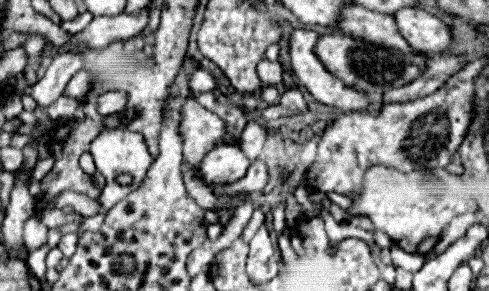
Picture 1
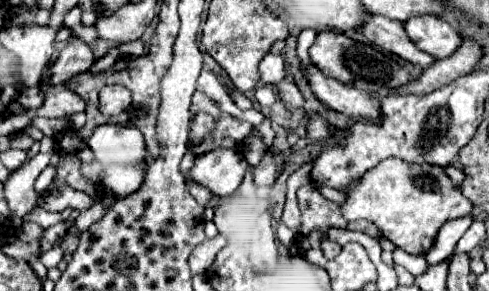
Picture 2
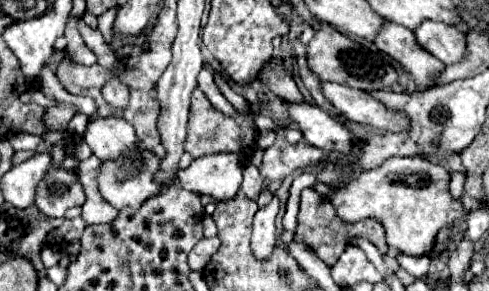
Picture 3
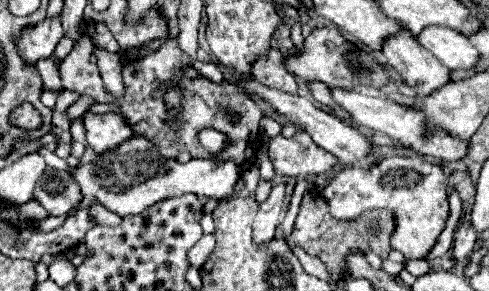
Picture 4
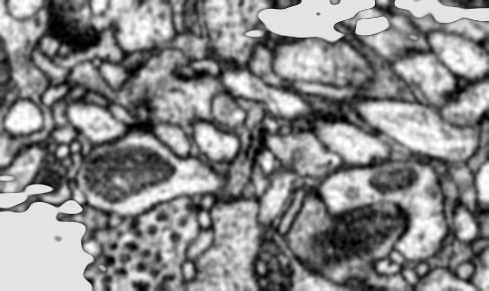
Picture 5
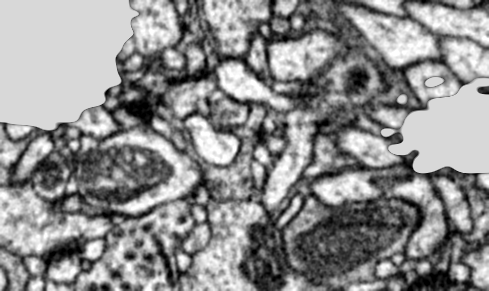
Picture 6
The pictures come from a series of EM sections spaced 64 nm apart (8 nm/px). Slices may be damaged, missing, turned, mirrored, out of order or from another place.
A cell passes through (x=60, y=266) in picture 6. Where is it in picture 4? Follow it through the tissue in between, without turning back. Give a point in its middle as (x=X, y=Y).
(x=62, y=272)

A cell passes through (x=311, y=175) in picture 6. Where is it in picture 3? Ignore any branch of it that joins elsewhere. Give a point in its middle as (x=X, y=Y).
(x=284, y=157)

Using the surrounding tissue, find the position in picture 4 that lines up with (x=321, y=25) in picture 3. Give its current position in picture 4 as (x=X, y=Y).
(x=321, y=25)

